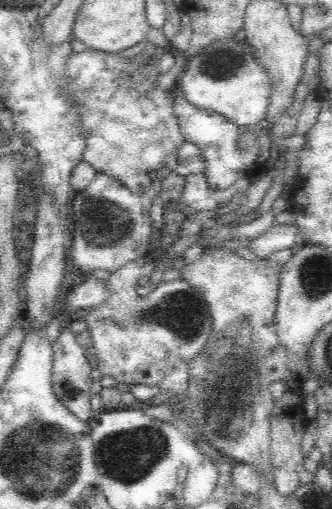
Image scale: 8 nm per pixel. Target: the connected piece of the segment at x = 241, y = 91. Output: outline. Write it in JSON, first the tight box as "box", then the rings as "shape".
{"box":[177,37,271,127],"shape":[[[228,37],[215,41],[187,61],[177,79],[183,93],[180,101],[203,110],[215,111],[240,127],[253,126],[266,117],[271,79],[258,64],[254,48],[246,40],[238,41],[234,37]]]}

